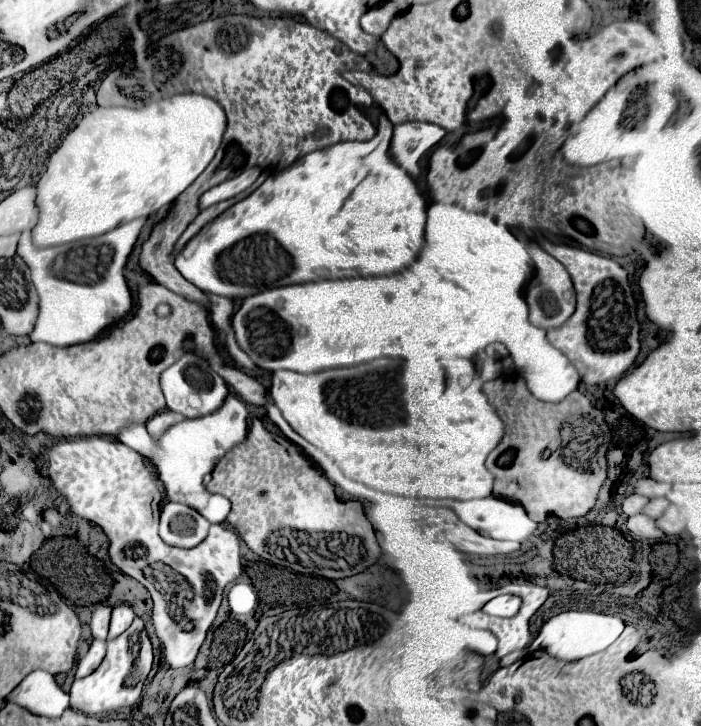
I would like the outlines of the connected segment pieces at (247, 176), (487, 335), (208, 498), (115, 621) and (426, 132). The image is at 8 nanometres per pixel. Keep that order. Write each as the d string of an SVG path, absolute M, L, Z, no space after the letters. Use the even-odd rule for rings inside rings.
M252 168L252 170L246 170L242 172L240 176L236 178L230 178L214 188L210 188L208 192L204 192L200 196L200 208L208 208L210 204L216 204L220 200L226 200L226 198L232 198L236 194L240 194L242 190L246 190L248 186L254 184L254 180L260 176L260 168Z
M430 204L428 206L428 220L426 220L426 244L424 244L418 260L412 266L408 266L402 274L372 276L372 278L320 280L320 282L308 282L308 284L292 284L292 286L282 286L282 288L270 288L270 290L256 294L256 296L244 298L240 310L232 318L232 328L234 328L234 334L236 334L240 348L252 358L252 362L256 366L268 368L268 370L294 370L294 372L302 372L302 374L314 374L314 372L322 372L326 368L346 368L346 366L370 362L370 360L382 358L382 356L402 358L402 348L408 350L408 352L426 352L426 354L436 356L436 358L472 358L474 354L484 350L484 346L488 346L492 342L502 342L508 348L510 358L514 360L518 372L526 380L526 386L532 392L532 396L542 400L542 402L562 402L570 392L574 392L578 388L580 376L578 376L576 368L570 364L570 360L566 360L566 356L562 352L552 348L552 344L546 340L546 332L528 322L528 306L522 298L522 284L524 284L524 276L526 276L528 266L532 266L528 250L510 232L510 228L496 224L486 214L474 214L474 212L468 212L460 206Z
M230 394L224 400L224 406L218 408L218 412L212 412L210 416L200 416L200 418L194 418L194 420L182 420L182 422L170 426L158 438L158 442L152 442L152 438L148 436L144 424L126 426L120 432L118 440L122 444L142 452L144 456L150 454L148 458L156 464L158 478L162 480L162 484L166 488L166 496L168 496L170 502L188 504L188 506L196 508L196 512L200 512L210 522L224 522L226 516L230 514L230 502L224 496L208 494L206 488L204 488L202 478L212 472L216 462L228 450L232 450L236 444L240 444L246 438L246 418L248 418L246 404L238 396ZM198 496L200 496L200 500L204 500L202 504L198 504L200 502Z
M122 604L122 606L116 606L112 610L112 618L110 618L110 632L108 632L108 640L120 636L124 630L128 630L128 626L132 624L134 620L134 612L130 606Z
M405 122L394 126L390 154L412 180L420 176L418 160L444 138L442 126L427 122Z

